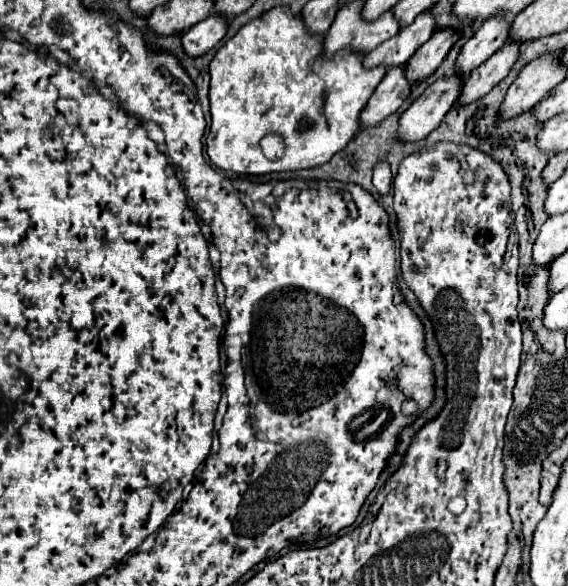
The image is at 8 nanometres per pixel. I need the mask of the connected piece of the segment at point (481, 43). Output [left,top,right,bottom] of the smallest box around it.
[454,16,508,78]

